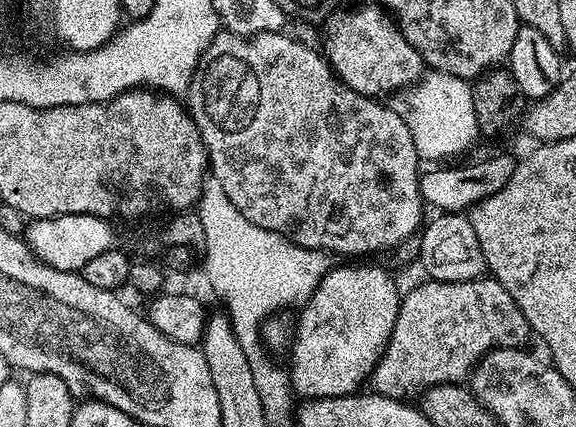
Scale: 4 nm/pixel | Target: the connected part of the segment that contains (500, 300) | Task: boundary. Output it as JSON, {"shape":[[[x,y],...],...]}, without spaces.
{"shape":[[[497,279],[424,282],[402,294],[395,329],[369,378],[378,395],[405,401],[408,395],[421,397],[432,387],[464,384],[491,350],[520,348],[531,339],[529,323],[515,305],[515,297]]]}

